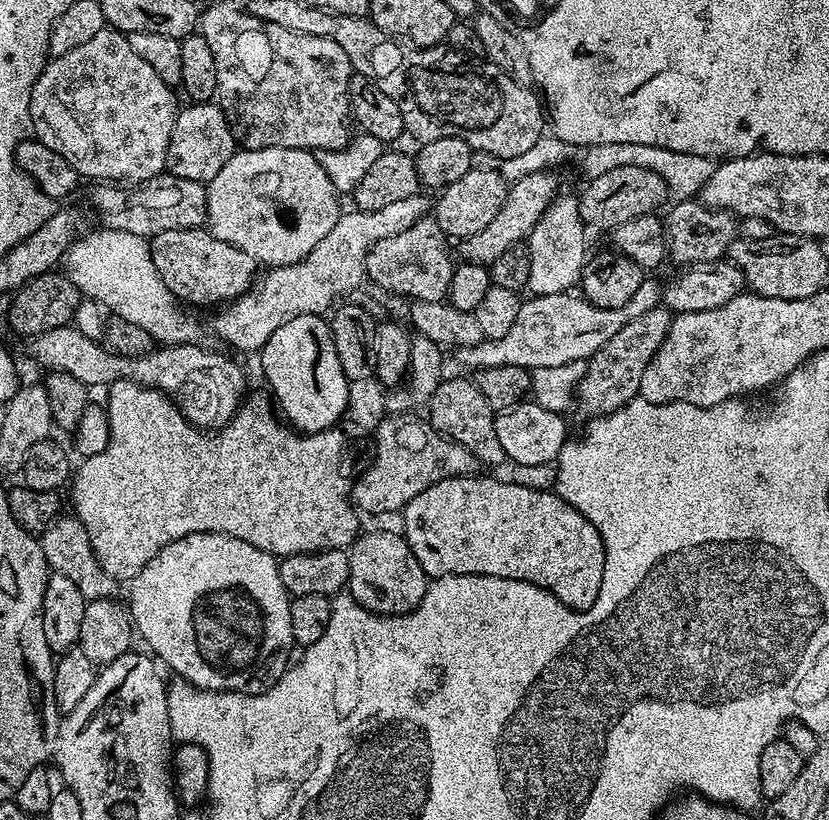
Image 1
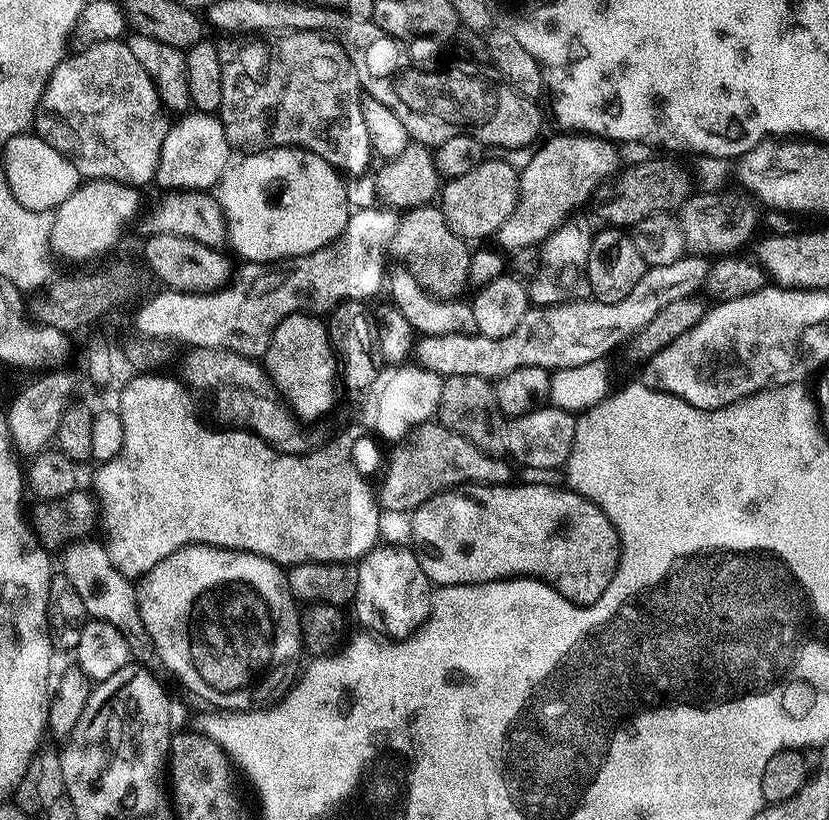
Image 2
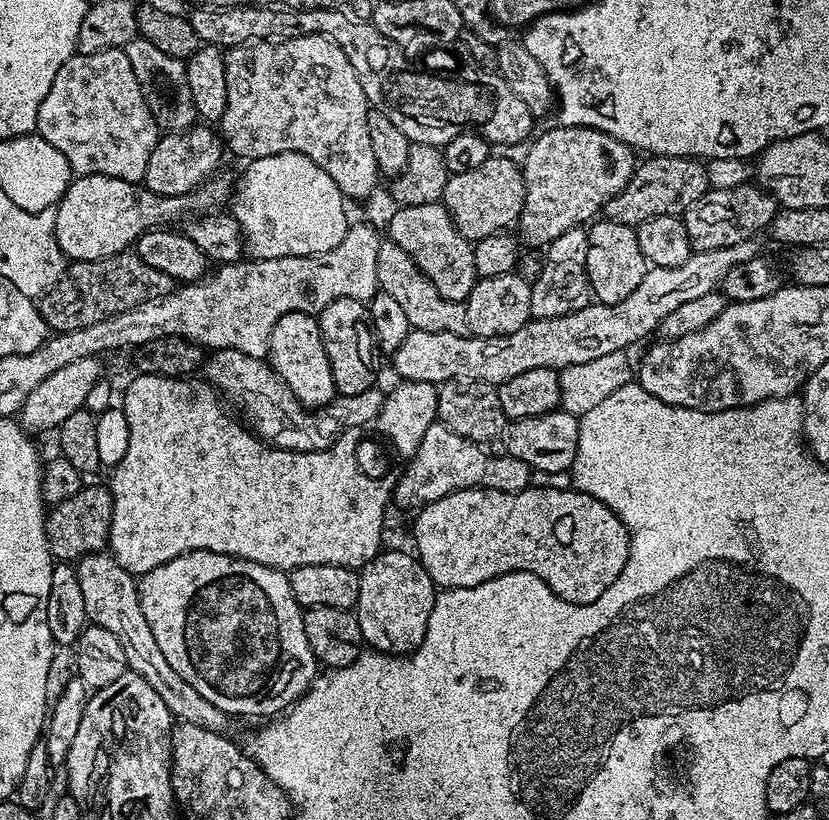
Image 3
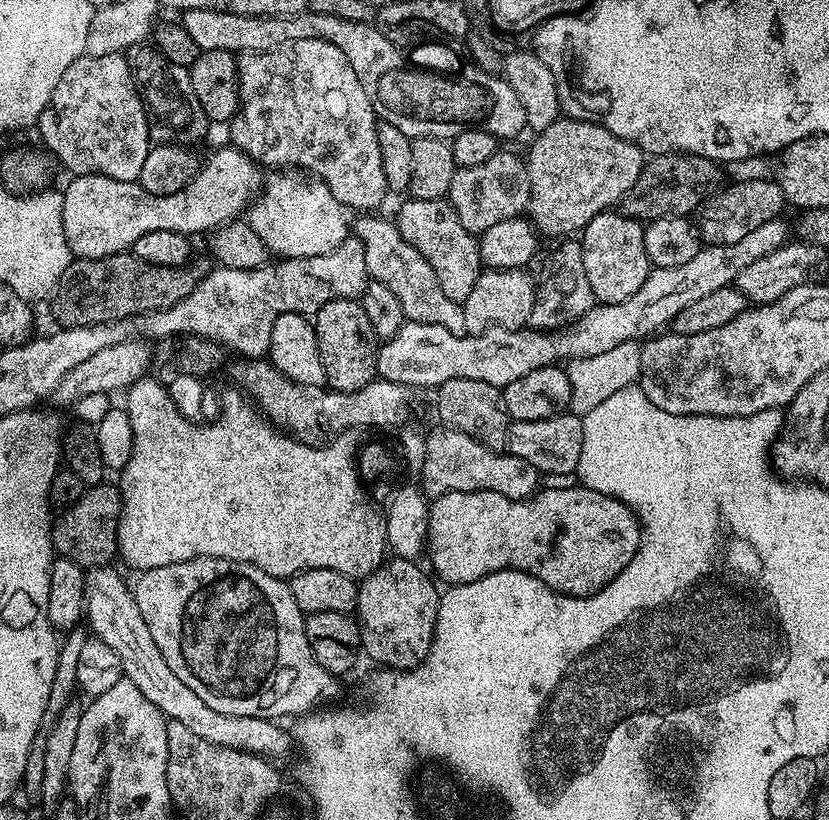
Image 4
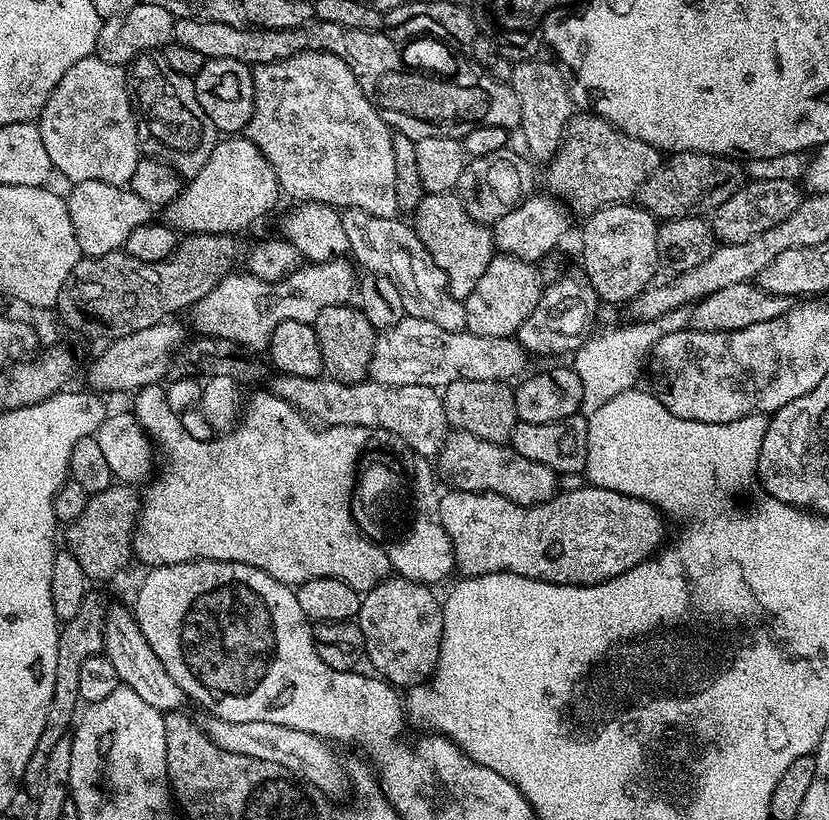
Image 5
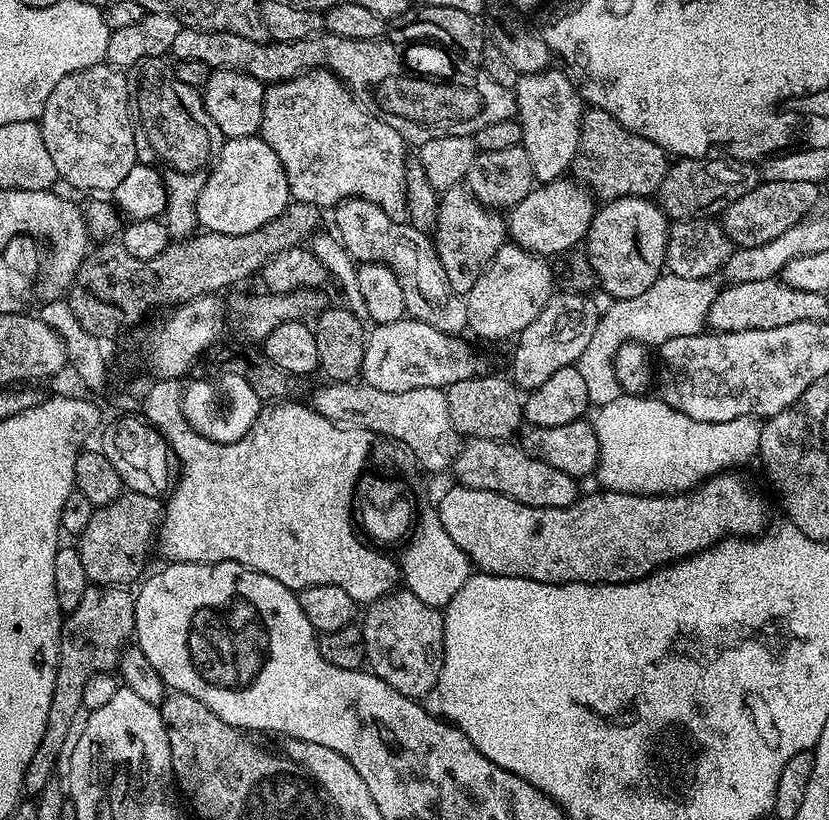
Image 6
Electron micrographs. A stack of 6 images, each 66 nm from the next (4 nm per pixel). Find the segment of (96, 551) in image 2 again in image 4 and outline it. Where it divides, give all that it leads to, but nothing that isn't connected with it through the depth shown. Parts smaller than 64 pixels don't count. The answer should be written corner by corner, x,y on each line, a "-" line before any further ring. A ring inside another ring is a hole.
115,567
90,568
84,574
84,611
86,624
91,635
110,646
121,659
123,675
168,720
182,722
189,730
194,730
198,738
206,742
214,742
214,746
222,746
230,750
238,750
246,754
263,756
272,762
280,762
284,756
284,732
274,720
263,720
253,716
235,716
222,714
218,710
210,710
170,666
166,666
166,658
162,658
162,650
154,646
154,638
150,638
150,630
146,626
146,618
142,618
142,610
138,610
136,593
118,573
-
89,624
89,625
88,625
-
92,627
92,631
91,628

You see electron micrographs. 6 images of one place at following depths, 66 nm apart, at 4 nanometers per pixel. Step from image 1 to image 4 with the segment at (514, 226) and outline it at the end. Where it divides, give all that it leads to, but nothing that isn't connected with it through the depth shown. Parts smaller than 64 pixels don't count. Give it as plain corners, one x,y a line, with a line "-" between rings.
561,118
554,121
546,130
540,132
535,139
536,141
533,142
532,149
529,150
528,156
526,155
528,177
530,178
530,198
528,199
528,203
530,205
530,219
545,237
548,235
564,236
560,238
568,238
571,237
568,236
571,232
576,232
576,234
583,233
585,226
590,222
590,218
594,218
599,212
607,212
615,209
617,205
623,201
624,195
632,189
634,182
638,182
638,174
642,174
642,170
646,163
645,153
640,151
639,146
631,144
629,140
618,138
618,134
610,134
610,130
606,130
594,122
586,122
585,120

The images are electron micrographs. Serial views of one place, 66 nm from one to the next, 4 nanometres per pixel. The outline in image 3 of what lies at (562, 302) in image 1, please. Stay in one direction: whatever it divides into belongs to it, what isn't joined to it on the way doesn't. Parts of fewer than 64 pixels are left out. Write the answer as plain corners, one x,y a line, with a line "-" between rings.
755,236
736,246
708,252
695,251
690,259
678,267
651,267
643,276
641,285
622,302
593,302
556,318
533,318
514,330
514,334
459,336
449,332
412,330
402,346
391,353
390,360
403,381
422,380
437,386
453,378
478,378
487,384
499,386
518,374
526,374
526,370
559,370
578,362
594,362
594,358
606,358
606,354
625,351
648,334
653,335
663,318
675,307
715,291
730,269
761,255
760,239

